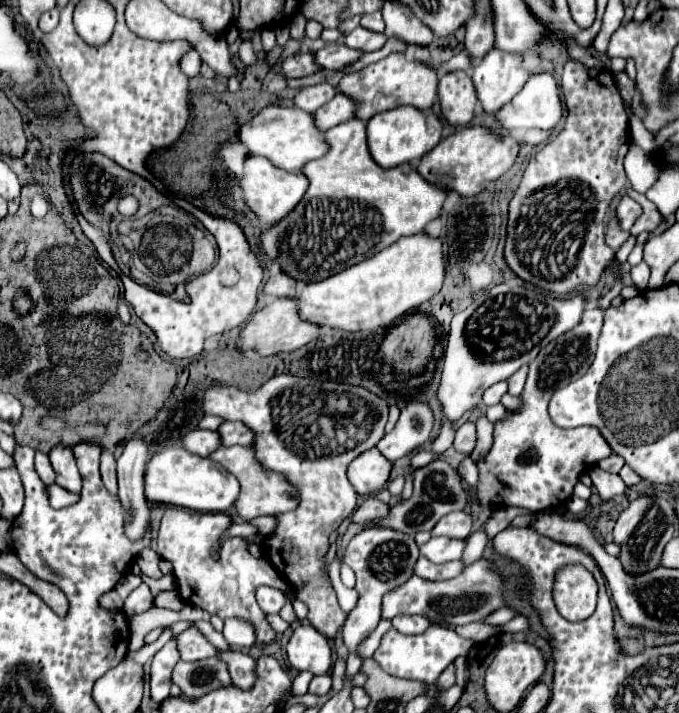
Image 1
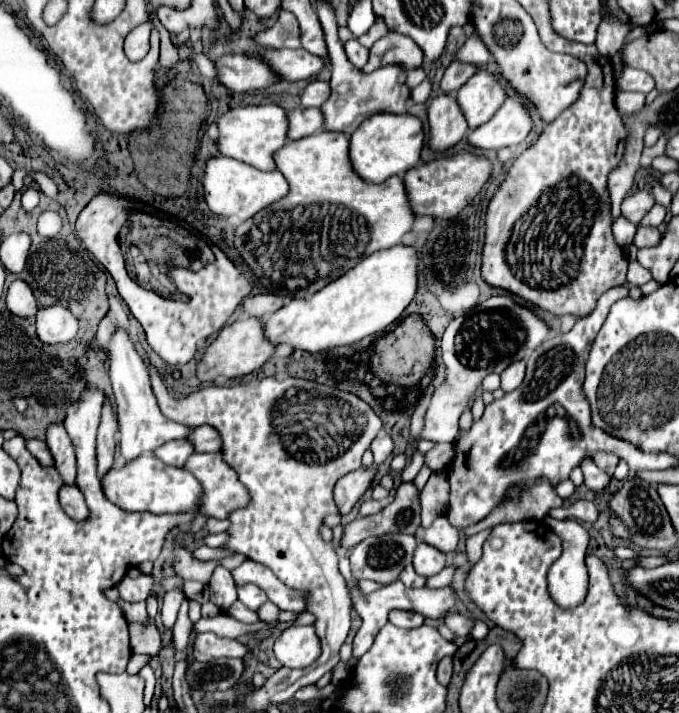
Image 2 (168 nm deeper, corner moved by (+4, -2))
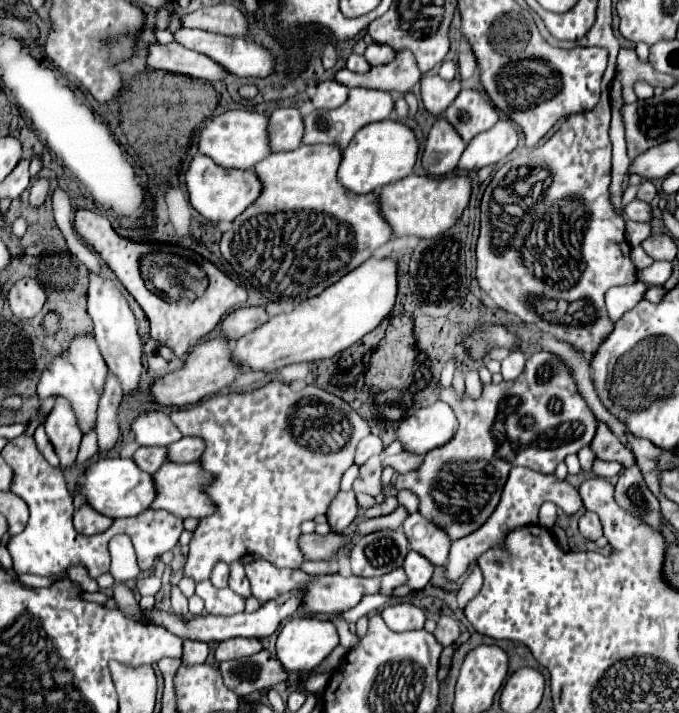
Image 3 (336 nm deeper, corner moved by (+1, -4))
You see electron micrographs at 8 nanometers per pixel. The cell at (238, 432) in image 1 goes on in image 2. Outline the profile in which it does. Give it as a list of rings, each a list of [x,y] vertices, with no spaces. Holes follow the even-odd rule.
[[[212,426],[194,428],[188,438],[194,444],[196,452],[220,452],[222,448],[222,438],[218,438],[218,432]]]

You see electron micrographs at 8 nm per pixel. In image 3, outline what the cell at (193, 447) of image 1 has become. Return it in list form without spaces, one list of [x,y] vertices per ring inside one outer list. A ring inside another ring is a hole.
[[[141,446],[133,454],[133,460],[143,472],[151,474],[151,472],[157,472],[157,468],[167,460],[167,452],[165,452],[165,448],[159,448],[159,446],[153,446],[153,448]]]

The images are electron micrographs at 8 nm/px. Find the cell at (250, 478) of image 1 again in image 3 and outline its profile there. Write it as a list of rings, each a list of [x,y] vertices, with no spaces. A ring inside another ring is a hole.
[[[165,462],[155,474],[153,474],[153,484],[157,484],[157,500],[153,500],[151,510],[165,510],[173,516],[181,518],[203,518],[209,516],[215,508],[213,502],[207,498],[207,494],[201,490],[211,478],[201,470],[199,462],[191,464],[175,464],[175,462]]]

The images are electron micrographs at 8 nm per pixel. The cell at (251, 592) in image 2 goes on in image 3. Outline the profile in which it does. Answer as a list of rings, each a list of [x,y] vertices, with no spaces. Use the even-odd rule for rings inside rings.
[[[235,560],[231,566],[229,566],[229,588],[233,588],[239,596],[243,598],[249,598],[251,596],[251,590],[249,590],[249,580],[243,572],[243,562],[241,560]]]

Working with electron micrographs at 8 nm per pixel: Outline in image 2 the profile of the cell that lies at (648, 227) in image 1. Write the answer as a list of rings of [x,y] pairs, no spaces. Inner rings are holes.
[[[640,226],[640,228],[636,230],[634,244],[636,244],[638,248],[654,246],[656,242],[660,242],[660,232],[658,232],[658,228],[652,228],[652,226]]]

